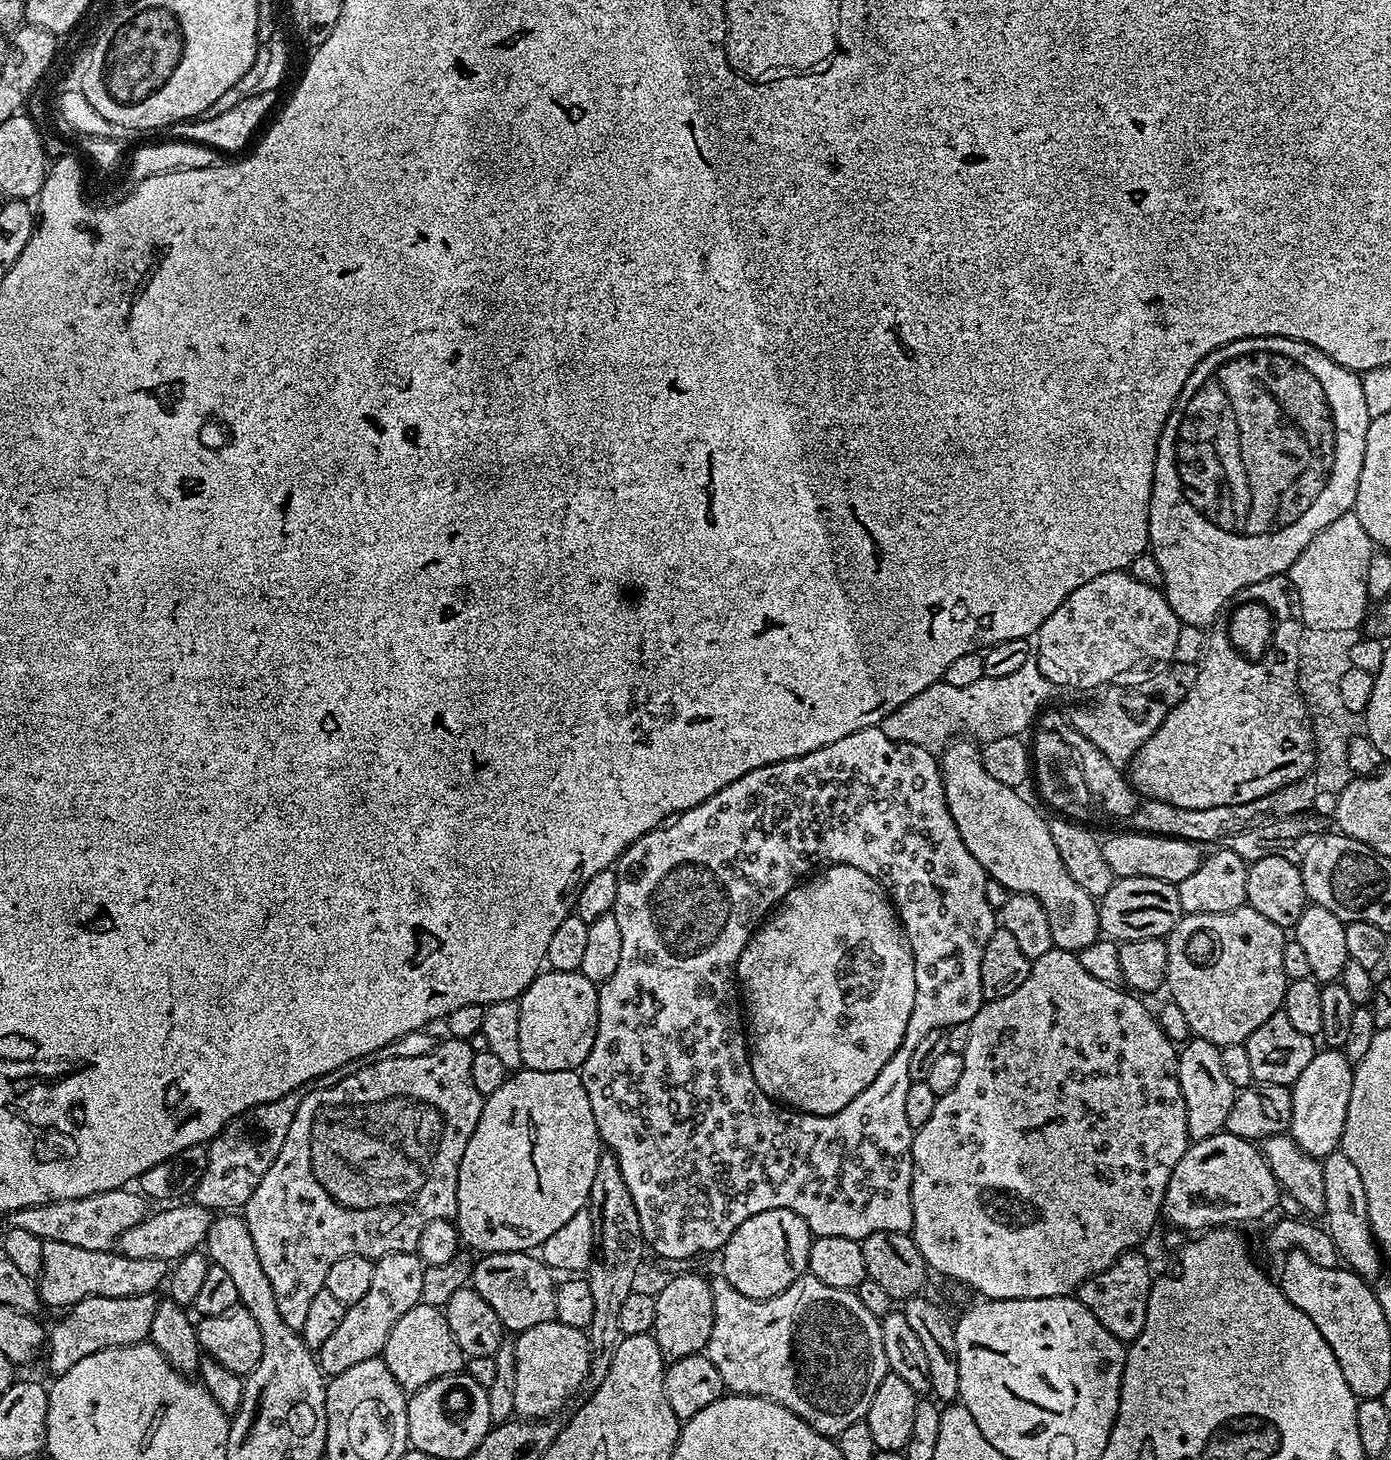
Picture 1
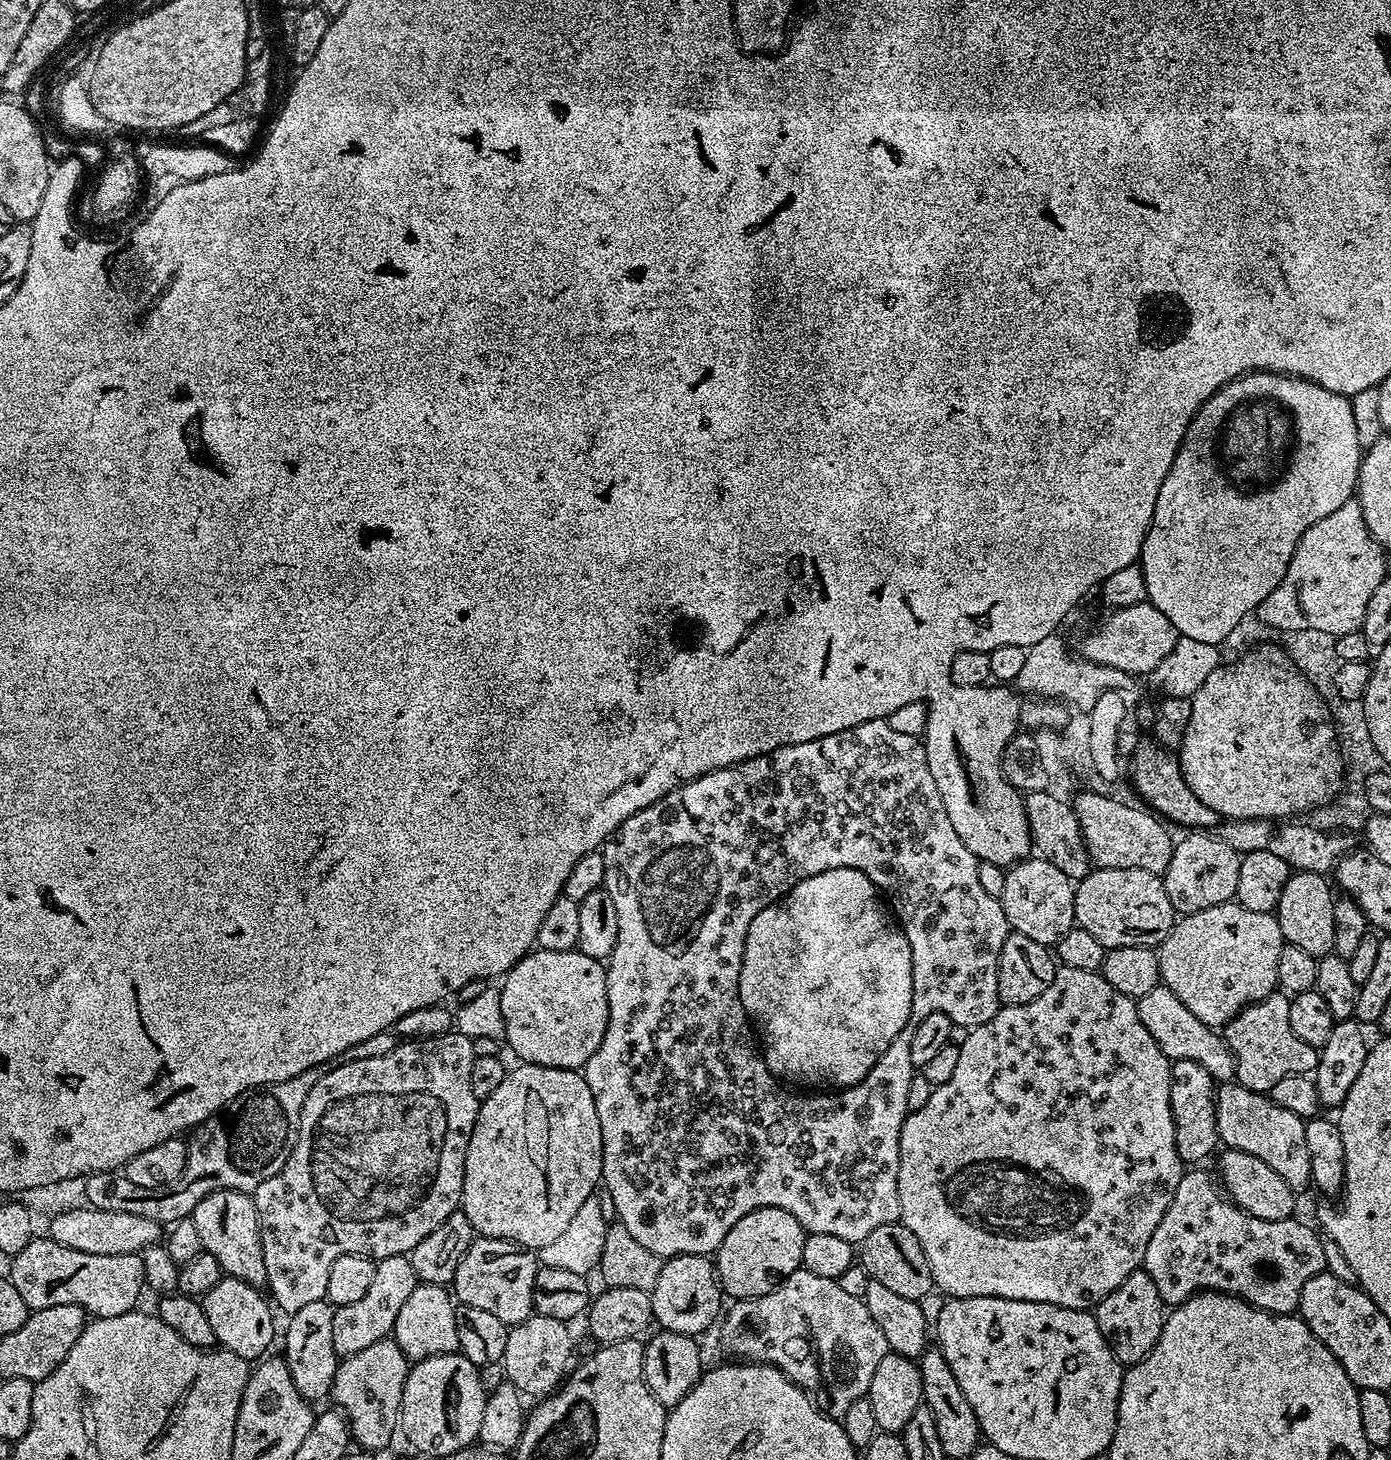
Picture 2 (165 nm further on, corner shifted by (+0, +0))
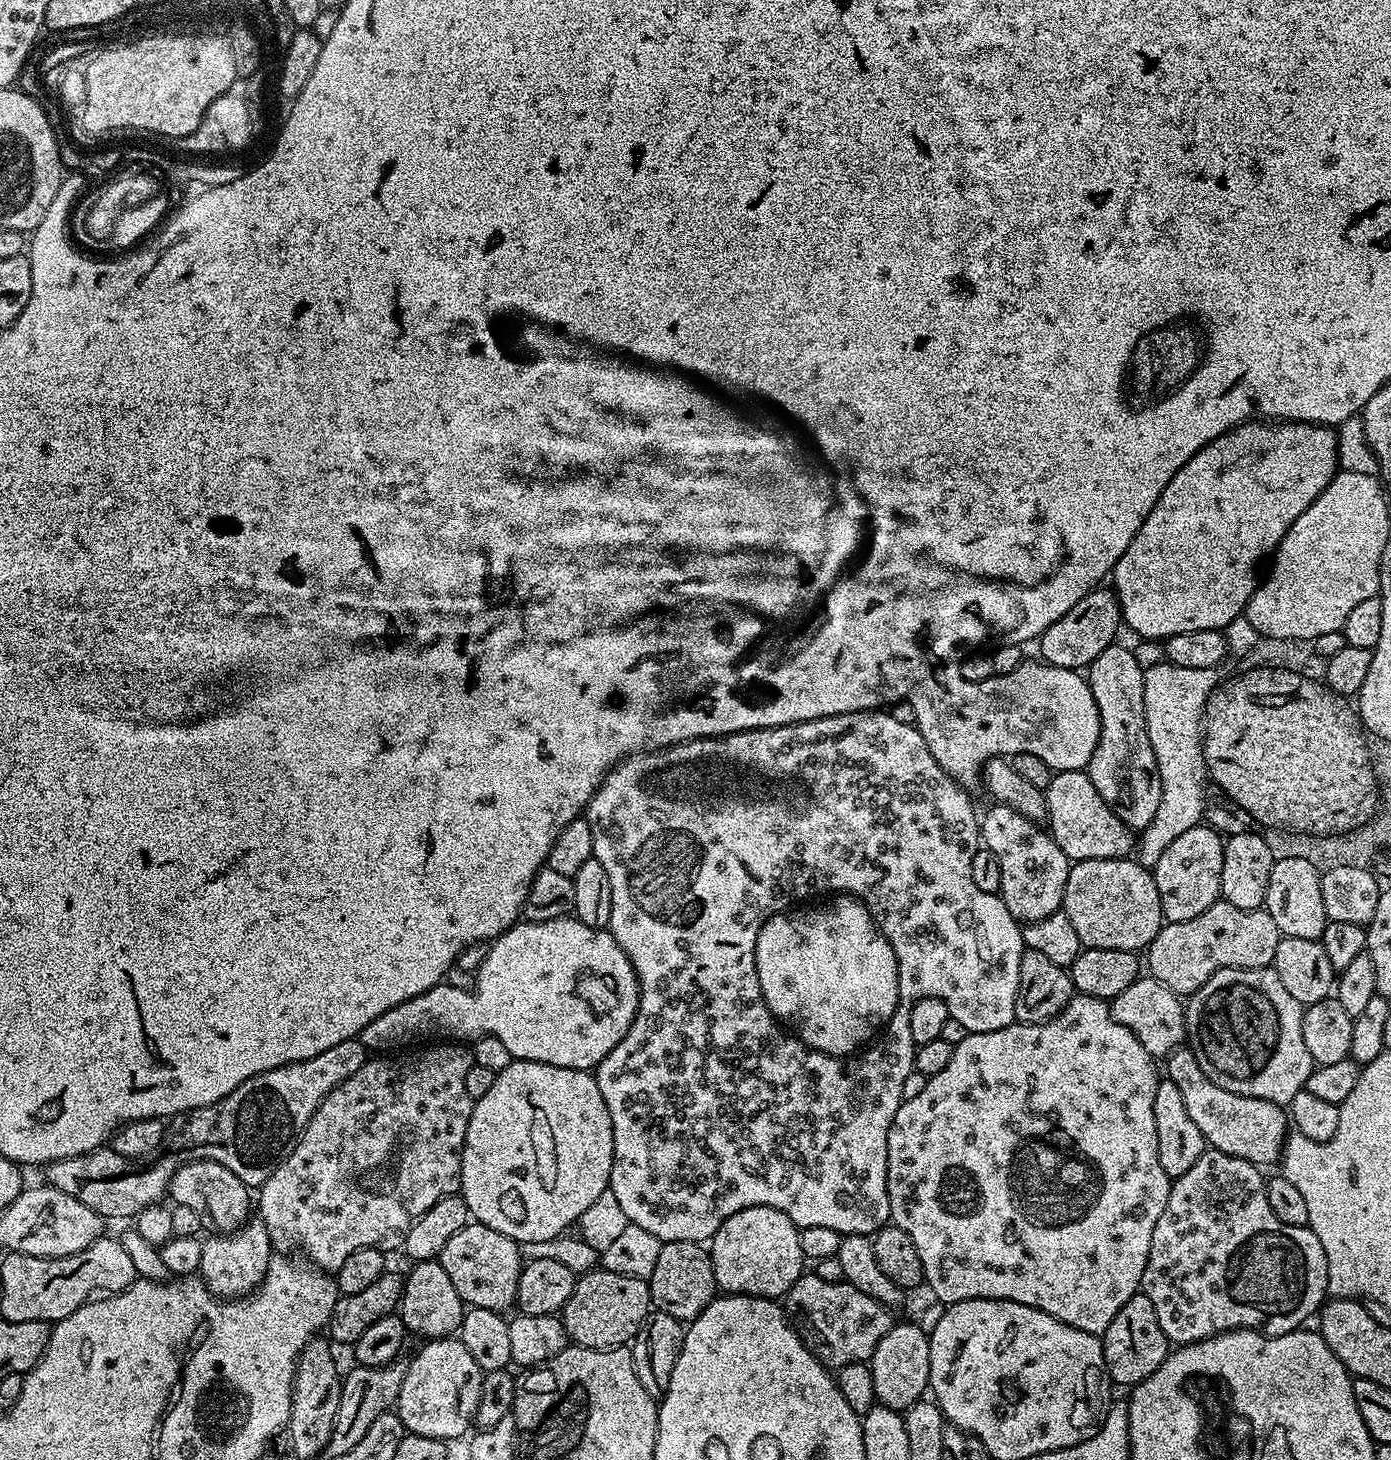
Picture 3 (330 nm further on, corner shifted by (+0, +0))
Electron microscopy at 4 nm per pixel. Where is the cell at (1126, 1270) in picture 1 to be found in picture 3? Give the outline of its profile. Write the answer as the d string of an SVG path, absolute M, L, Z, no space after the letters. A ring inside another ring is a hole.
M1142 1291L1130 1298L1118 1314L1114 1314L1114 1322L1102 1334L1104 1342L1104 1357L1108 1367L1108 1378L1113 1385L1128 1384L1135 1386L1141 1384L1162 1362L1168 1357L1170 1345L1166 1334L1162 1334L1162 1326L1158 1326L1158 1317L1150 1298Z

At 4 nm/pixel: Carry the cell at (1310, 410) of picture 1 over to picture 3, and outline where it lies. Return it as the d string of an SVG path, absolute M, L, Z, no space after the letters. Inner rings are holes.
M1245 422L1238 425L1232 431L1214 438L1162 490L1158 502L1154 502L1154 510L1146 514L1146 522L1142 522L1142 530L1134 534L1134 542L1126 546L1126 554L1118 558L1115 568L1110 573L1110 584L1116 593L1116 601L1120 603L1120 615L1123 623L1132 632L1137 632L1141 641L1165 641L1174 634L1186 634L1194 630L1214 630L1215 628L1227 629L1234 618L1238 618L1247 609L1250 598L1254 594L1258 583L1256 571L1260 568L1260 563L1267 561L1275 553L1276 548L1282 542L1286 530L1294 526L1298 514L1330 486L1330 482L1336 477L1338 471L1338 446L1336 445L1336 433L1331 427L1323 424L1298 424L1295 422Z

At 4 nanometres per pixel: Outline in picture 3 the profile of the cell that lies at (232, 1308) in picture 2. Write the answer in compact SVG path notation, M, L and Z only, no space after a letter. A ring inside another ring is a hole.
M252 1218L236 1232L212 1234L204 1240L198 1276L213 1296L235 1300L253 1295L259 1289L273 1258L272 1239L266 1226L259 1218Z

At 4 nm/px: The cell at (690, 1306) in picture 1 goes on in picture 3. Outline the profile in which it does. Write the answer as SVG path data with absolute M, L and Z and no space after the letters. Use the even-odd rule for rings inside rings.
M664 1242L654 1272L647 1282L653 1309L670 1314L681 1322L691 1322L698 1314L702 1314L702 1310L706 1310L706 1306L718 1295L709 1249L700 1242Z

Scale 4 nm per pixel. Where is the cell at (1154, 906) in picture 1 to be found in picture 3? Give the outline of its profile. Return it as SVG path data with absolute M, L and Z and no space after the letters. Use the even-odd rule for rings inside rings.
M1139 859L1077 860L1068 869L1062 911L1070 918L1084 948L1102 950L1126 950L1139 953L1147 949L1149 942L1160 933L1166 921L1162 914L1162 902L1158 898L1158 886L1151 871L1141 866Z

